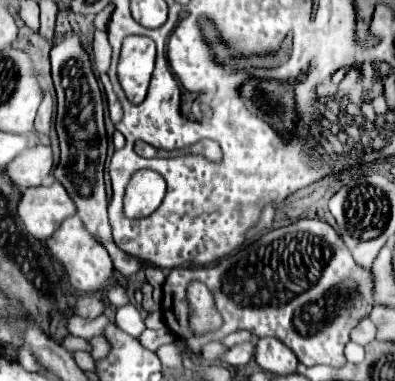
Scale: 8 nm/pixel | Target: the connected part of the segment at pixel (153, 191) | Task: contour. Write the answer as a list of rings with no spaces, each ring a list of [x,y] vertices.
[[[152,169],[136,171],[126,185],[124,215],[132,219],[148,217],[162,203],[164,193],[166,193],[166,181],[160,173]]]

